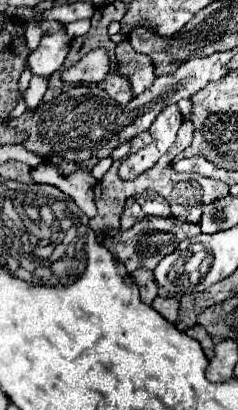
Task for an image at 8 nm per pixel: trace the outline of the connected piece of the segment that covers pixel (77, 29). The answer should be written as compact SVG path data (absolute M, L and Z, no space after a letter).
M84 19L76 22L72 22L66 25L66 34L71 39L74 39L78 36L82 36L88 32L91 27L91 20Z

